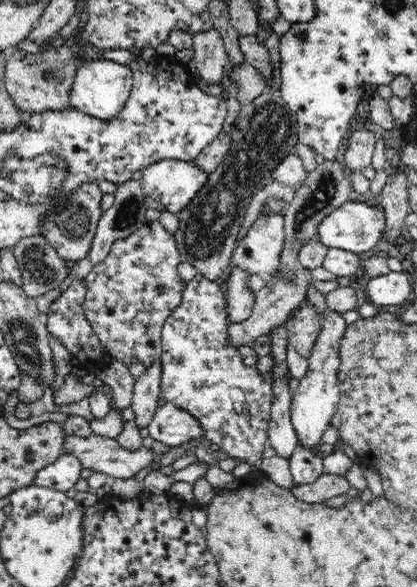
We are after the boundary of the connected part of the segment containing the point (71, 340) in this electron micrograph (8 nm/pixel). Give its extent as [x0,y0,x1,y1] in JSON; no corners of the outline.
[48,280,110,373]

